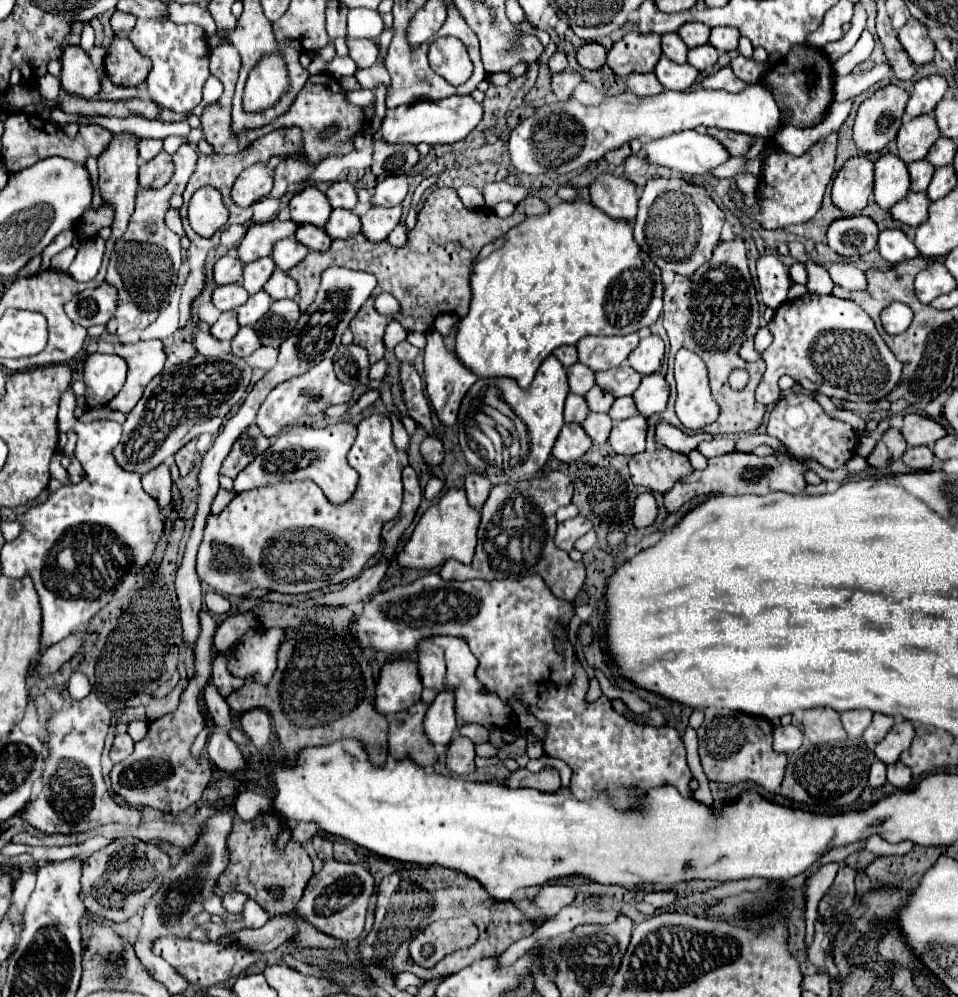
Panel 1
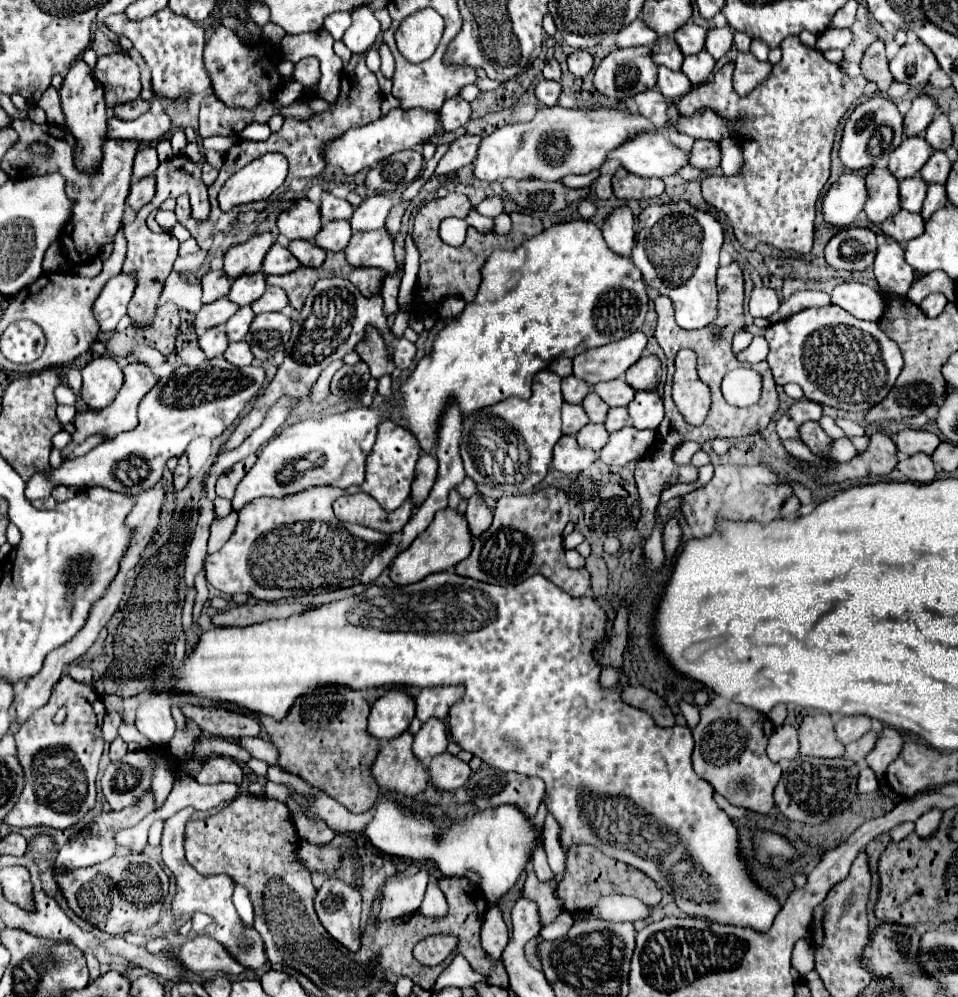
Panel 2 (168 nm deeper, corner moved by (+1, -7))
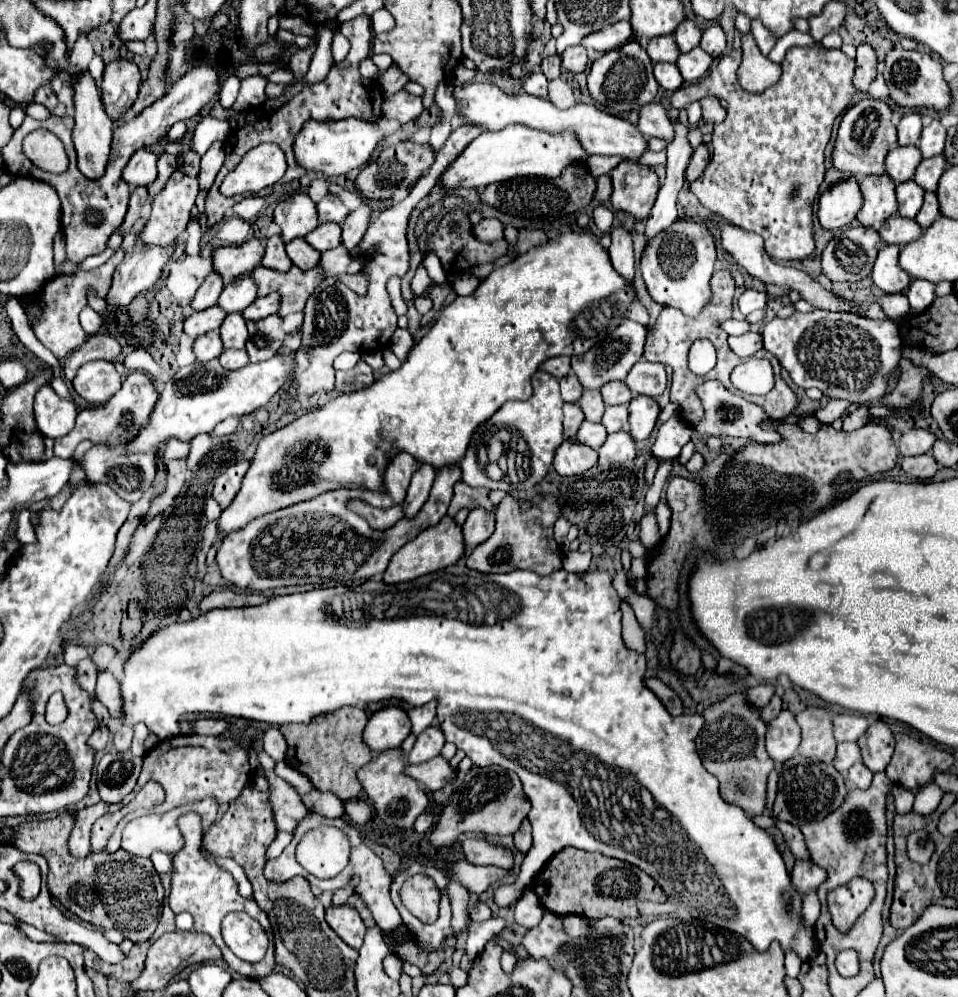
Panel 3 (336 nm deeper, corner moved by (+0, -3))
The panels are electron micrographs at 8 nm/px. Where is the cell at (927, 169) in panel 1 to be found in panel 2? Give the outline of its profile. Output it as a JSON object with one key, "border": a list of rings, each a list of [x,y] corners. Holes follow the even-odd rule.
{"border":[[[920,176],[904,178],[900,182],[900,206],[908,212],[920,212],[922,202],[926,198],[926,188],[928,184],[920,180]]]}

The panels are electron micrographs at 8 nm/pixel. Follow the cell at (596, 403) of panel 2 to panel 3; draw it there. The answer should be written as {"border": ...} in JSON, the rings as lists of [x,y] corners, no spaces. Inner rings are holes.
{"border":[[[585,390],[583,396],[577,402],[585,414],[585,420],[589,422],[601,422],[603,412],[605,412],[605,402],[599,394],[599,390]]]}

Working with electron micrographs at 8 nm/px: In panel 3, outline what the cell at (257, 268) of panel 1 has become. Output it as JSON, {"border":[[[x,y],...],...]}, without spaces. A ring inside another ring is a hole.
{"border":[[[239,278],[233,284],[227,284],[219,296],[217,306],[221,306],[227,314],[243,312],[257,298],[257,286],[253,278]]]}

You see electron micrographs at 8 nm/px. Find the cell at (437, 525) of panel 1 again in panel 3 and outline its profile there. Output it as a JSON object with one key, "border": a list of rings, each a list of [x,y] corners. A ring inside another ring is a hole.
{"border":[[[443,516],[437,526],[427,528],[415,540],[405,544],[397,554],[393,554],[393,558],[389,560],[389,566],[383,574],[383,582],[385,584],[409,582],[413,578],[419,578],[419,576],[425,576],[425,574],[431,574],[431,572],[437,572],[441,568],[455,564],[463,554],[465,554],[465,544],[463,544],[461,526],[457,526],[451,516]]]}

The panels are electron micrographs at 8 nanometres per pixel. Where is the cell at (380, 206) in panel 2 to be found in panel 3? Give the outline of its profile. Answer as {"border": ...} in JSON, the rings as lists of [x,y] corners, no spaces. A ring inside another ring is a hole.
{"border":[[[361,204],[357,210],[353,210],[345,222],[341,224],[343,228],[343,234],[341,234],[341,244],[347,248],[347,250],[353,250],[359,242],[361,242],[361,236],[365,234],[367,226],[369,226],[369,216],[371,216],[373,208],[369,204]]]}

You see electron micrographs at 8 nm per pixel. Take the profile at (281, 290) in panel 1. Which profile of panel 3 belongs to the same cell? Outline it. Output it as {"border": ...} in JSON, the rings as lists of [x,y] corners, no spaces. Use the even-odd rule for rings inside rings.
{"border":[[[273,292],[269,296],[255,298],[253,304],[243,312],[243,318],[245,320],[261,320],[271,314],[277,314],[277,310],[279,310],[279,296]]]}

